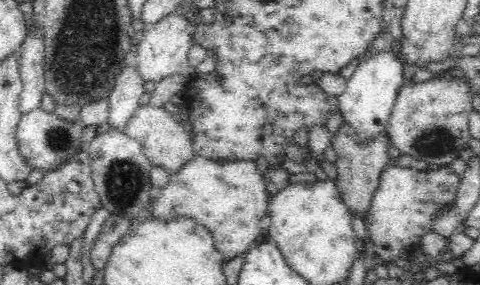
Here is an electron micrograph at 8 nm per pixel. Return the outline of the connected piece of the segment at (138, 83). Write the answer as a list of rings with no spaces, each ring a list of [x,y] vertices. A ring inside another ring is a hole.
[[[125,65],[116,73],[108,101],[108,121],[110,129],[125,134],[125,126],[131,121],[133,113],[139,107],[138,100],[143,96],[144,80],[137,73],[137,68]]]

